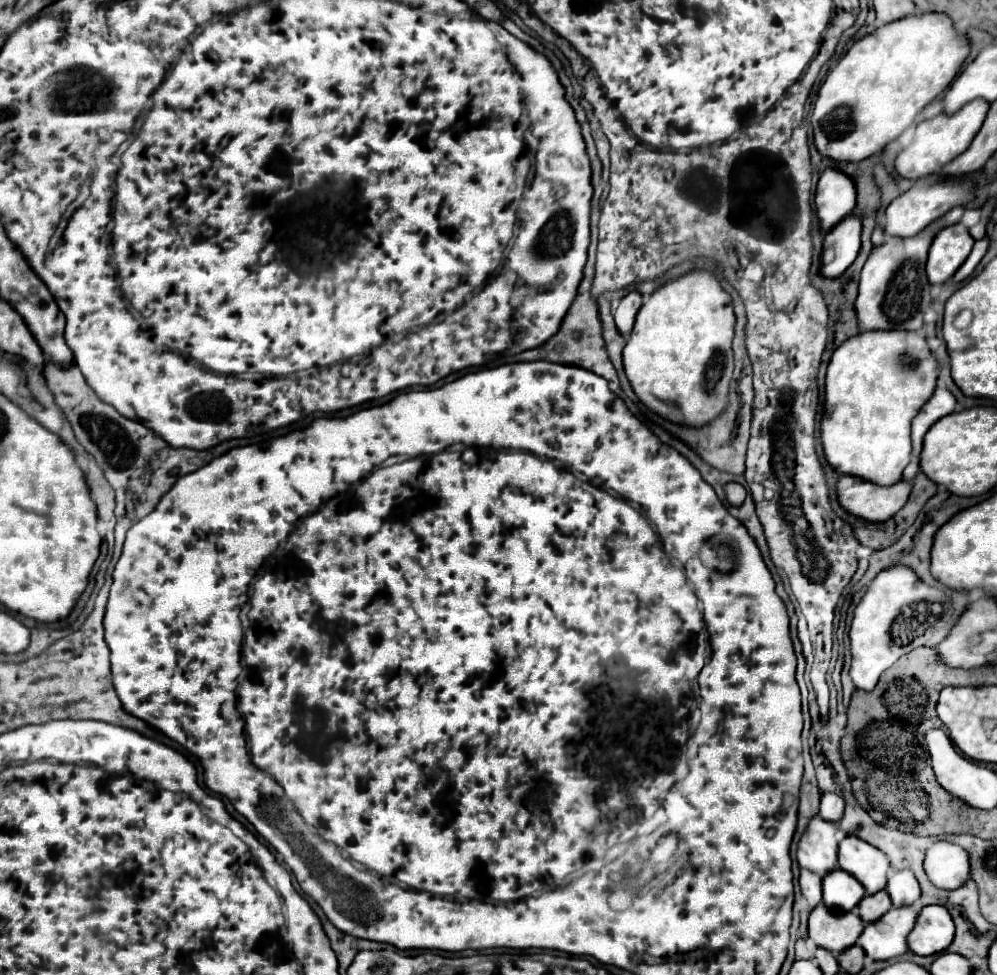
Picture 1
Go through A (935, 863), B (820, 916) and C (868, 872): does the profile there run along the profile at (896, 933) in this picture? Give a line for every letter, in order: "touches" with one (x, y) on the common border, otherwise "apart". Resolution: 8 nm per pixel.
A: apart
B: touches (860, 933)
C: apart

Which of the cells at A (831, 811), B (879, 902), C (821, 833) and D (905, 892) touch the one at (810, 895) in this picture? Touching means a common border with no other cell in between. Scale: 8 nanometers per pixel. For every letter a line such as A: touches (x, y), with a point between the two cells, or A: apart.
A: apart
B: apart
C: touches (812, 871)
D: apart

